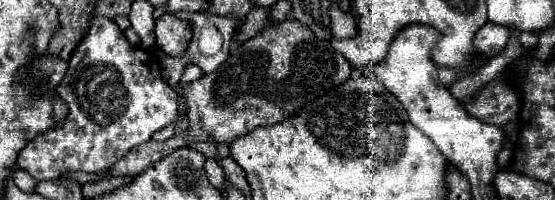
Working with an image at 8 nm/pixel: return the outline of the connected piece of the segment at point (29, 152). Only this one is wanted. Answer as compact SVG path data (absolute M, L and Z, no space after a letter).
M105 16L91 18L87 34L79 42L79 48L73 50L69 58L69 70L63 82L55 88L55 94L69 108L63 124L57 124L55 128L37 134L17 156L17 166L27 170L37 182L53 180L59 178L63 172L75 170L101 172L103 168L109 168L119 158L123 158L133 146L147 142L153 132L173 124L179 116L179 94L161 80L159 60L149 56L141 48L131 48L119 26Z

